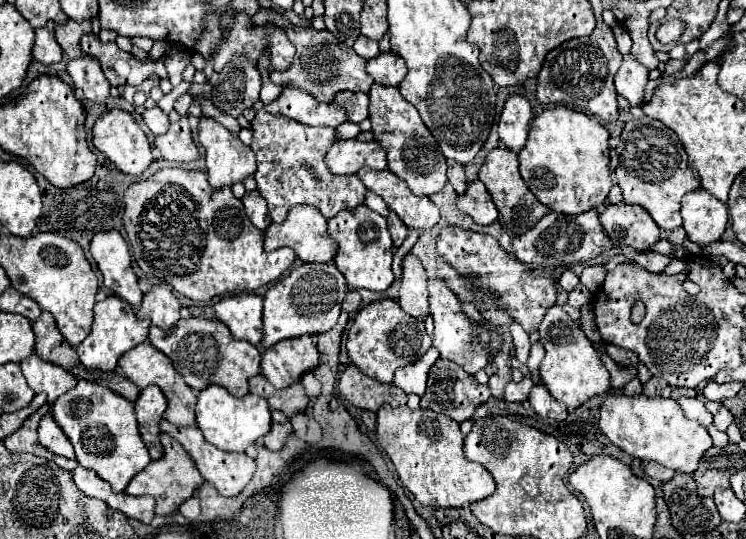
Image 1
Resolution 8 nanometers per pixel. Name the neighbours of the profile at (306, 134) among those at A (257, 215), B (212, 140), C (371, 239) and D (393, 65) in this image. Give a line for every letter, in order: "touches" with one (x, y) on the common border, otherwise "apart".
A: touches (266, 203)
B: touches (255, 159)
C: touches (345, 210)
D: apart

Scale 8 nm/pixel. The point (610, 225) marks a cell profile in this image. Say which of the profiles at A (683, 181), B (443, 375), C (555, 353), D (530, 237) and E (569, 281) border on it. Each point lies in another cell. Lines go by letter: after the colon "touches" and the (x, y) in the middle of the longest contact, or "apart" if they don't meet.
A: touches (645, 210)
B: apart
C: apart
D: touches (604, 230)
E: apart

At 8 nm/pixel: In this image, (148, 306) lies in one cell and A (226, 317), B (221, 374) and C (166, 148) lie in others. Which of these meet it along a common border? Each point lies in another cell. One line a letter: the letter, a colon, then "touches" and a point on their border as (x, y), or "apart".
A: apart
B: touches (160, 327)
C: apart

